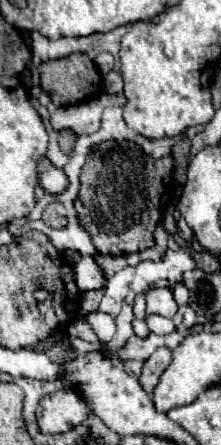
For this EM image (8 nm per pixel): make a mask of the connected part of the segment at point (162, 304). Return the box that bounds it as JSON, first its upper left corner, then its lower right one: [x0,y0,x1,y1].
[145,287,177,319]

